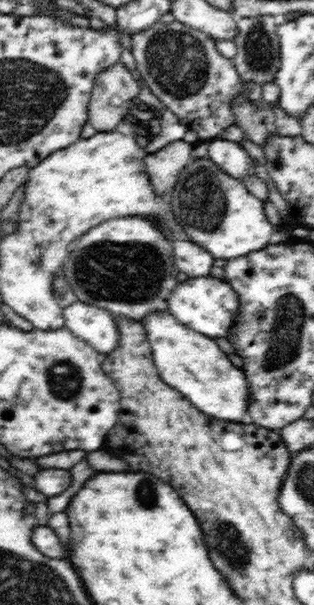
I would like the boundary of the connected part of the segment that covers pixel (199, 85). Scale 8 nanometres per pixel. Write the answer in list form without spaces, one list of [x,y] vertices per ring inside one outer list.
[[[175,20],[173,23],[154,23],[149,29],[131,35],[131,53],[135,58],[136,69],[144,79],[151,93],[162,101],[178,117],[178,120],[188,129],[193,129],[198,135],[198,141],[215,140],[221,131],[235,125],[233,110],[229,101],[242,88],[244,82],[240,78],[232,59],[226,59],[217,51],[214,40],[205,32],[193,29]]]

